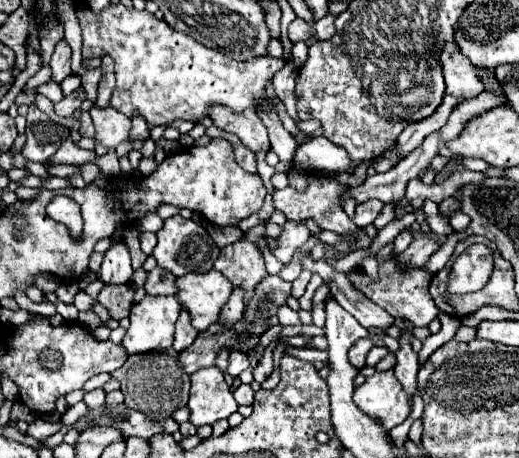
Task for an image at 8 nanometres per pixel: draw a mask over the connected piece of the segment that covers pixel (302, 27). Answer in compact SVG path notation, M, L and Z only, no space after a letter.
M296 18L290 28L288 28L288 38L296 44L296 42L306 42L310 38L310 26L302 20L302 18Z

